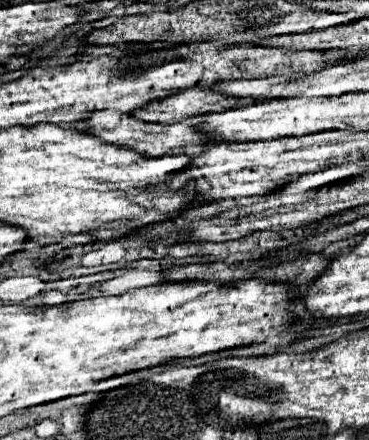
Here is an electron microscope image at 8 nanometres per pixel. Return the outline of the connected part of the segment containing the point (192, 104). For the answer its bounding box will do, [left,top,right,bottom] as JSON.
[134,89,254,125]

